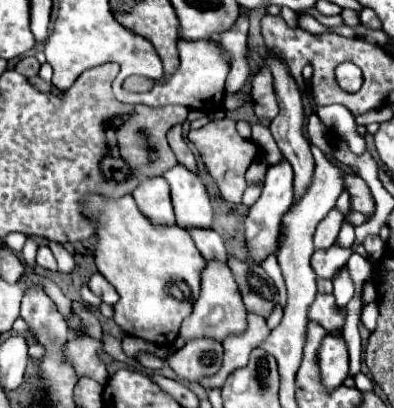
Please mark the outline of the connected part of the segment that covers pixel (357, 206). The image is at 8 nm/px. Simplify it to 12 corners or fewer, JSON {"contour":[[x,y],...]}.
{"contour":[[343,174],[353,210],[371,220],[375,210],[369,186],[357,174]]}

